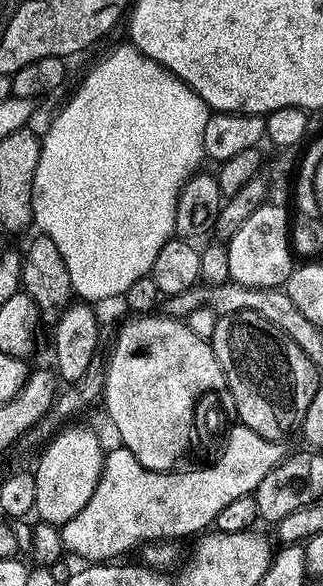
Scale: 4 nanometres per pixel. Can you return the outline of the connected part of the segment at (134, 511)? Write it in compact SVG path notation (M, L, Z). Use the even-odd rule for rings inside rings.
M235 423L233 427L226 440L226 449L219 454L215 464L207 468L190 468L187 472L148 470L136 462L136 454L132 454L132 450L121 446L115 446L111 452L109 449L102 461L102 473L84 510L61 525L63 549L79 556L82 562L110 562L125 557L122 556L125 552L132 551L145 540L169 541L178 538L176 536L190 536L193 532L205 533L213 525L216 514L224 510L224 506L228 506L235 498L253 494L256 486L260 486L260 478L264 478L264 474L268 474L268 470L275 468L284 458L283 445L279 441L260 438L256 430L248 430L248 426L240 423Z

